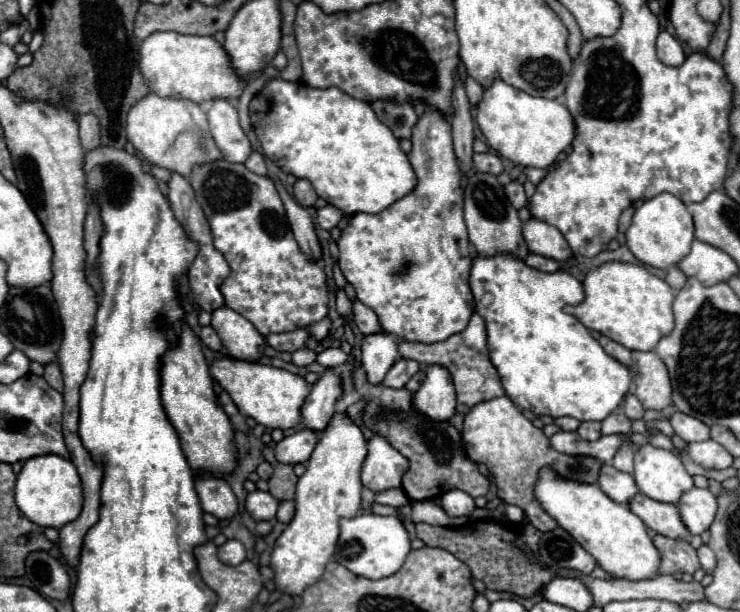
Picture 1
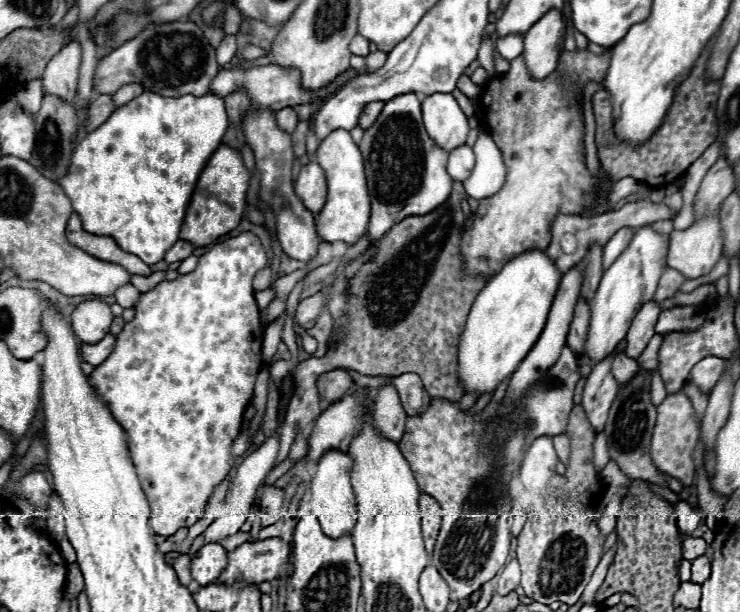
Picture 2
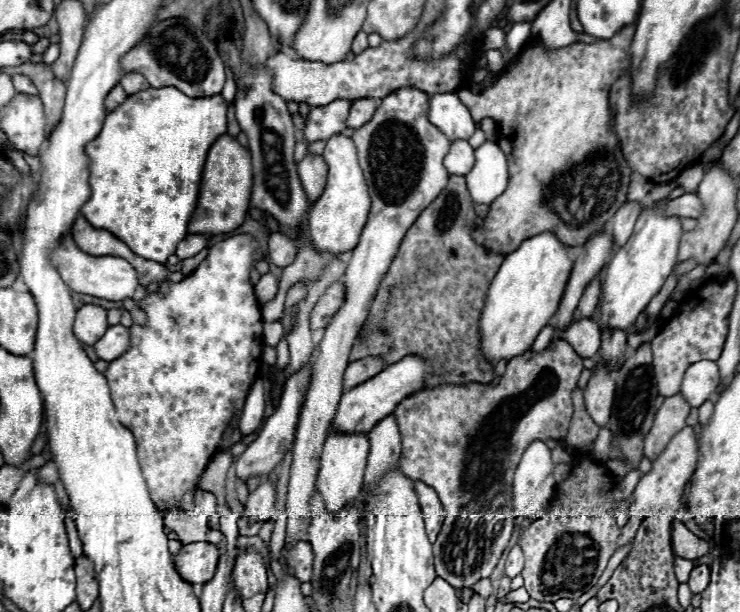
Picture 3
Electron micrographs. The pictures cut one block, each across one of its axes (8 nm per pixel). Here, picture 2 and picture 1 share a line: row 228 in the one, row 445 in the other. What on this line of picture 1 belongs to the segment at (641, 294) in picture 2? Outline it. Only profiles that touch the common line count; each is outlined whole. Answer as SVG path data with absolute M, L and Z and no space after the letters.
M642 444L634 452L634 480L642 494L658 502L676 504L680 492L694 486L682 460L670 450Z

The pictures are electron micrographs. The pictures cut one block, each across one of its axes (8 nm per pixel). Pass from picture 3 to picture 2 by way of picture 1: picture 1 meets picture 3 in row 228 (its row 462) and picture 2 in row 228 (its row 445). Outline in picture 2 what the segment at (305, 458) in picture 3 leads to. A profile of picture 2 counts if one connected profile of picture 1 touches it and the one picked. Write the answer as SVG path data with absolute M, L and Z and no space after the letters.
M402 94L384 104L378 120L360 142L366 164L372 214L368 224L370 242L384 236L394 224L408 216L424 216L448 200L454 180L446 172L448 154L426 134L416 94Z

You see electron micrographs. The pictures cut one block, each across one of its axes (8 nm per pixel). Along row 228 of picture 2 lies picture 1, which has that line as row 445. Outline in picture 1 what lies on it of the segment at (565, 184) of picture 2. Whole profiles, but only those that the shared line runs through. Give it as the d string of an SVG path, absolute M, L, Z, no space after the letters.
M506 396L480 402L474 408L470 408L470 412L464 416L462 442L464 442L468 458L476 464L486 464L486 468L494 476L498 498L508 504L520 506L524 514L530 518L530 524L536 526L540 532L550 532L552 528L556 528L556 520L552 520L540 508L532 492L538 470L542 466L550 466L564 478L594 484L596 476L600 474L600 464L602 464L600 460L590 458L590 456L566 456L566 454L556 452L550 446L548 436L540 428L536 428Z

